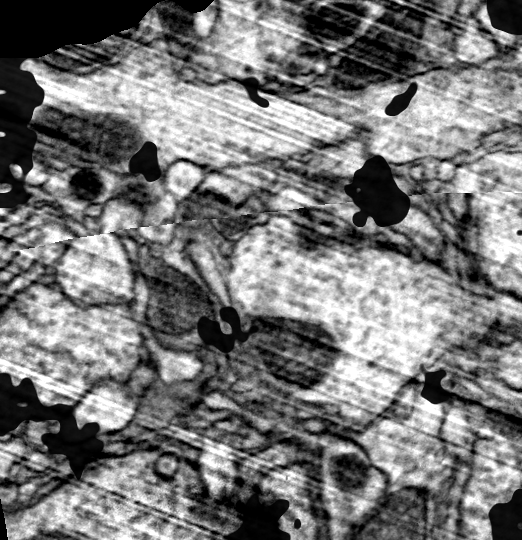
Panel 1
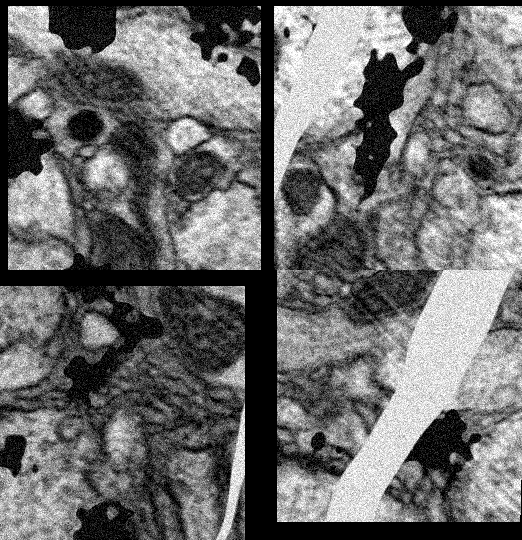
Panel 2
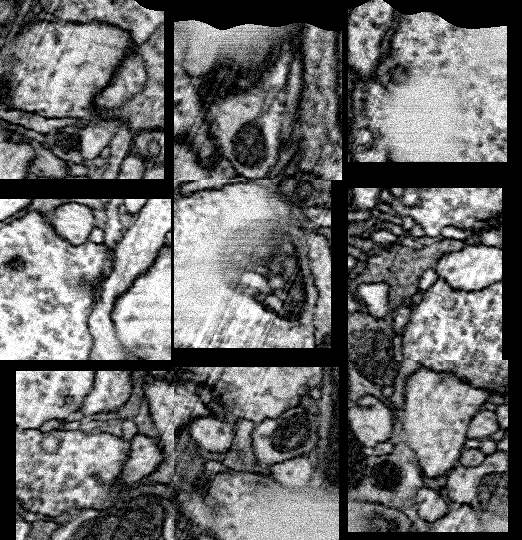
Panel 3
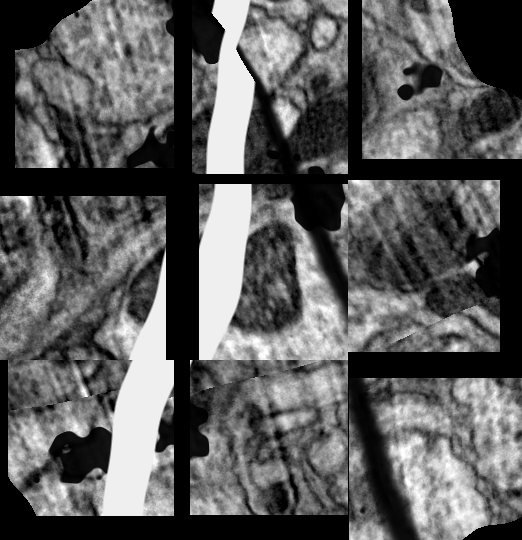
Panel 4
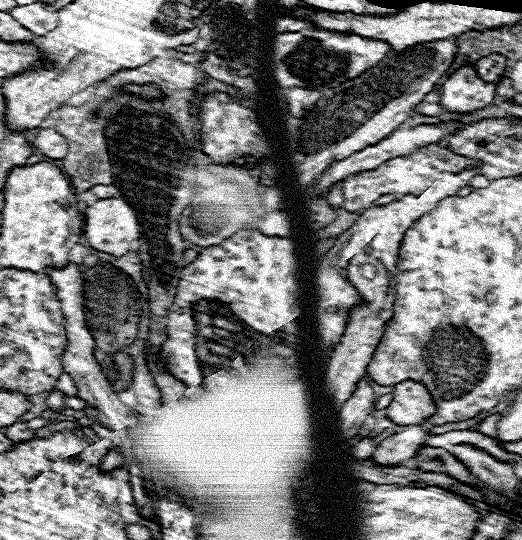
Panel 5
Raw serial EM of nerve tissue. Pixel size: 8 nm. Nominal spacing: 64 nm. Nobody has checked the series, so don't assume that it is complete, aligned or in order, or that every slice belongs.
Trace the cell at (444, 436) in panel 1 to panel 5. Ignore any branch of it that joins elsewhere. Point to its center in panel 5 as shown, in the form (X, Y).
(356, 409)

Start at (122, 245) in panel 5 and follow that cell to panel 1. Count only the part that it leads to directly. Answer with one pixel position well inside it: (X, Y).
(121, 221)

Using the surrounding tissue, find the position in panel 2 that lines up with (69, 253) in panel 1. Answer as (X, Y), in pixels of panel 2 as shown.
(14, 187)

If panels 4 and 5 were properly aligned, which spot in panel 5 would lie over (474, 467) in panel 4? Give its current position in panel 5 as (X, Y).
(488, 181)

